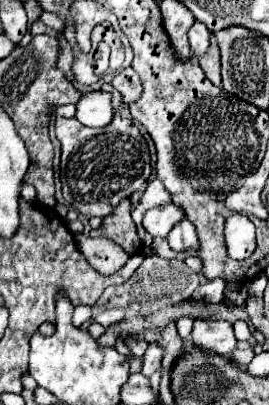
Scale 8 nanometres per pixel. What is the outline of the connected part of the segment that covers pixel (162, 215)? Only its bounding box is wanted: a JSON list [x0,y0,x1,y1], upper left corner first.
[143,202,185,238]

